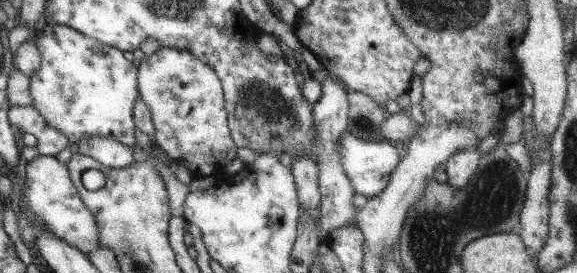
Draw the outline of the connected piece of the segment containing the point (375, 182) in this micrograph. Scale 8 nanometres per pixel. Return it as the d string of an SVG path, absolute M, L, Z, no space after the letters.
M346 129L338 140L338 151L340 151L340 165L348 179L352 181L354 191L370 198L377 196L388 185L390 175L400 163L401 156L398 152L398 145L390 140L377 138L373 142L359 139Z

